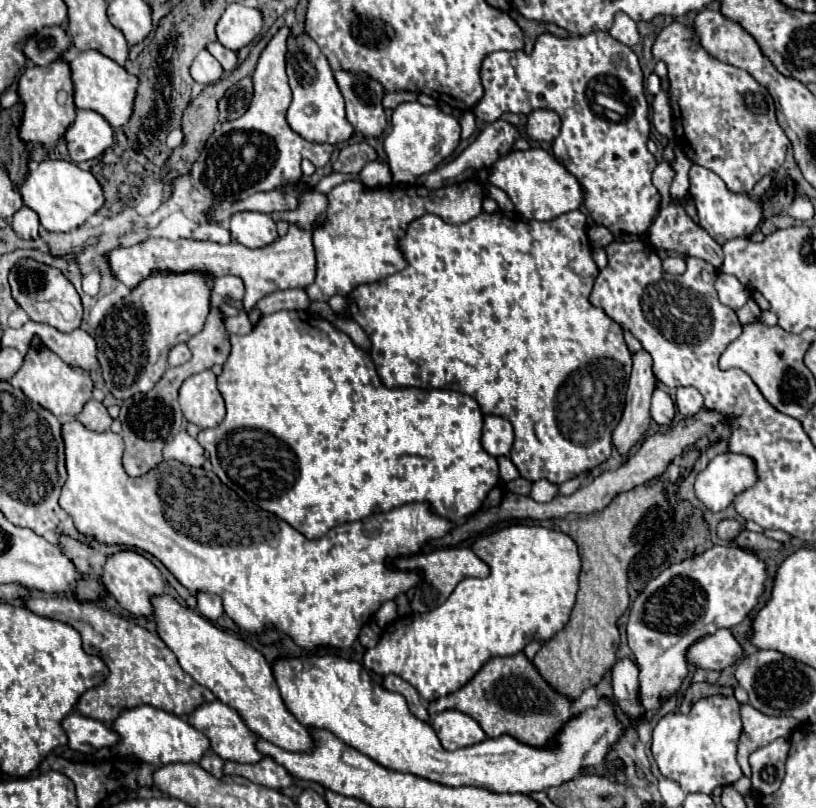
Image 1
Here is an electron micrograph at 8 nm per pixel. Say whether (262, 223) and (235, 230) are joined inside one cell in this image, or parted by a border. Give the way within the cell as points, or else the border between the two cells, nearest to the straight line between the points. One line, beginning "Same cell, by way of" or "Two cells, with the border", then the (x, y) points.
Same cell, by way of (249, 229)

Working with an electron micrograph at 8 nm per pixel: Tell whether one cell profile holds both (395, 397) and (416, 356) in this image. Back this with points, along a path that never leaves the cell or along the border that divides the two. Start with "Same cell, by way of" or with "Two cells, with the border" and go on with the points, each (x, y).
Two cells, with the border (370, 353), (378, 376), (380, 376), (382, 382), (388, 388), (414, 387), (423, 388), (424, 390), (435, 388), (460, 392)

